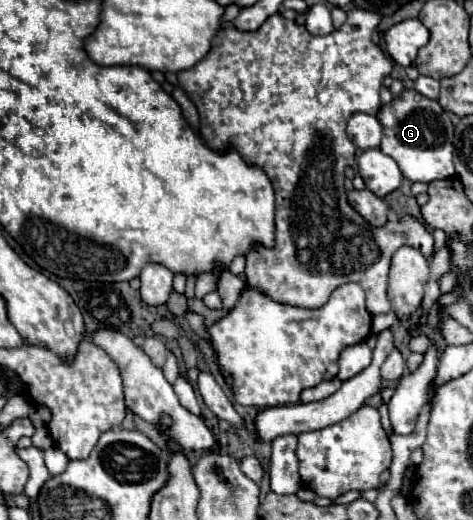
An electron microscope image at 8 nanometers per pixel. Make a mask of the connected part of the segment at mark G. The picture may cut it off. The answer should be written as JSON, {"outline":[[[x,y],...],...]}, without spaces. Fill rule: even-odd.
{"outline":[[[402,90],[390,104],[384,104],[376,114],[382,126],[380,150],[396,160],[404,178],[410,182],[430,184],[454,176],[452,138],[454,126],[450,114],[436,102],[416,90]]]}

